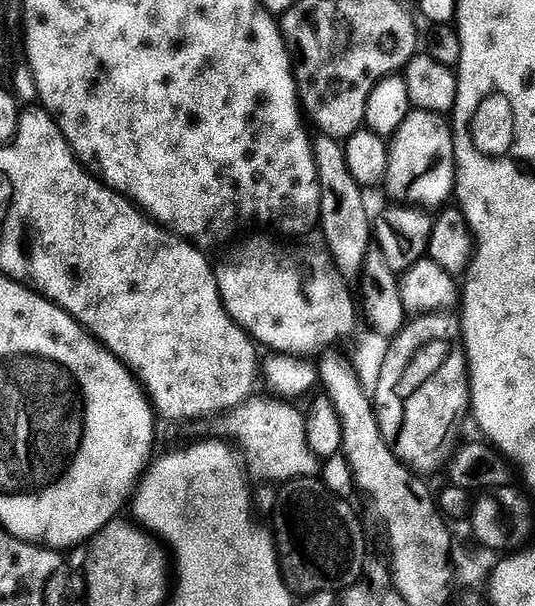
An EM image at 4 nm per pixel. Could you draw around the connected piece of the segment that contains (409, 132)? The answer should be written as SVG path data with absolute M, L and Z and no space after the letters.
M413 110L408 113L408 120L402 122L395 136L391 137L388 145L388 169L384 175L383 187L388 188L389 198L396 200L392 202L397 205L419 206L424 210L436 207L439 209L453 199L456 187L456 142L453 125L444 120L447 119L438 112Z

